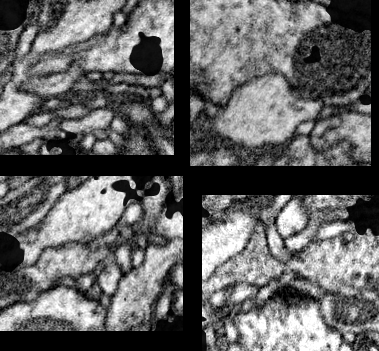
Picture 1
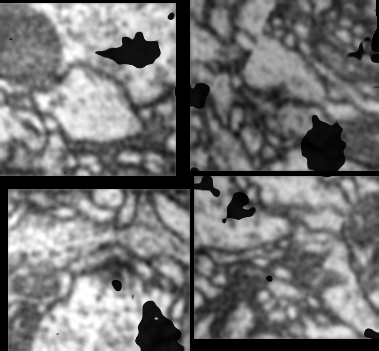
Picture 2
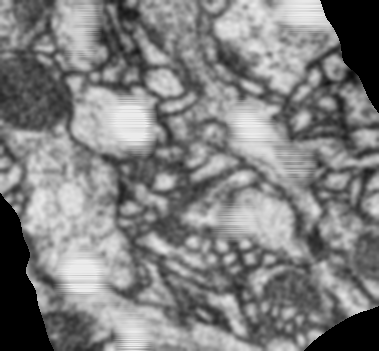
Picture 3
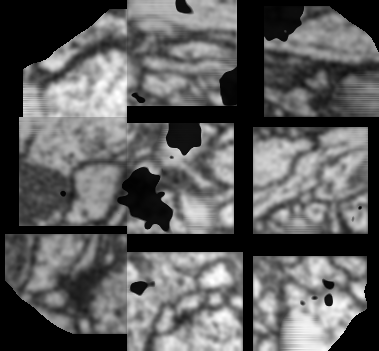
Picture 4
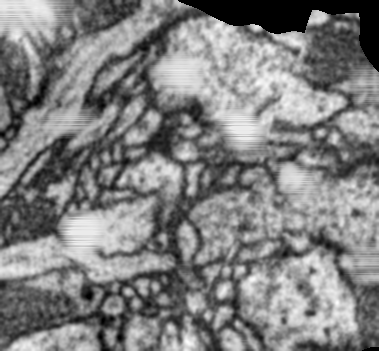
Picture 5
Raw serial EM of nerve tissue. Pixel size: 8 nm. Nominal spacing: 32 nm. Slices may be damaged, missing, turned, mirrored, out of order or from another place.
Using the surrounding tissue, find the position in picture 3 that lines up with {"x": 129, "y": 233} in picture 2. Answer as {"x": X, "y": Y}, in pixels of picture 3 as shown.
{"x": 212, "y": 85}

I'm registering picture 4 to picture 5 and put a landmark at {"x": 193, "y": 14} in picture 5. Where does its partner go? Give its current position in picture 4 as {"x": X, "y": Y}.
{"x": 81, "y": 59}

